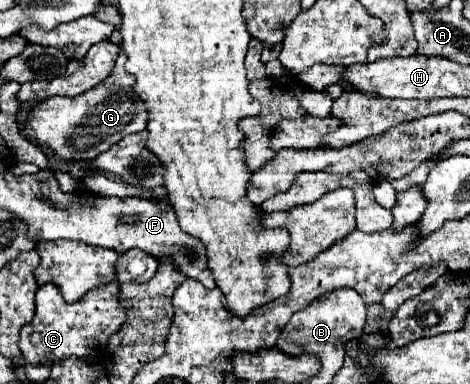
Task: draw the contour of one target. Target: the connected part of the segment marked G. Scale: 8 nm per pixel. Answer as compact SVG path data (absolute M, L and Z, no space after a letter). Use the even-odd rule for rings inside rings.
M122 44L118 48L120 52L118 52L116 66L106 80L102 80L92 90L74 98L54 96L54 98L38 102L32 110L28 110L22 136L26 136L28 140L34 140L40 146L50 148L62 160L76 162L76 160L92 160L98 154L106 152L124 136L142 132L148 120L146 104L142 104L140 96L132 88L134 76L130 76L124 68L126 52Z

